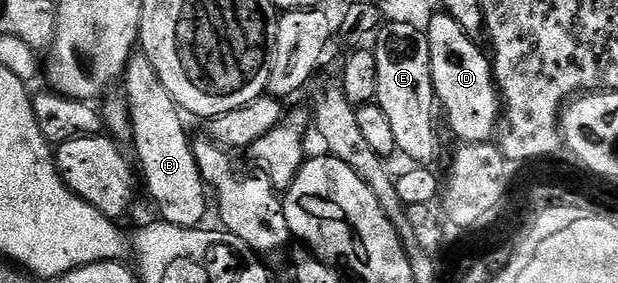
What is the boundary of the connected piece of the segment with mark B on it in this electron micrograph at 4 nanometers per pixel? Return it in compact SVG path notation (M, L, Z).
M134 54L128 60L122 77L123 88L122 96L128 102L128 113L132 119L130 144L131 147L136 147L134 160L138 165L143 187L144 184L148 187L148 192L160 211L159 219L165 224L183 228L201 227L205 223L204 215L208 212L208 204L210 208L210 192L198 170L198 162L192 149L193 137L188 136L182 109L176 105L162 78L158 78L154 62L150 62L146 55Z

